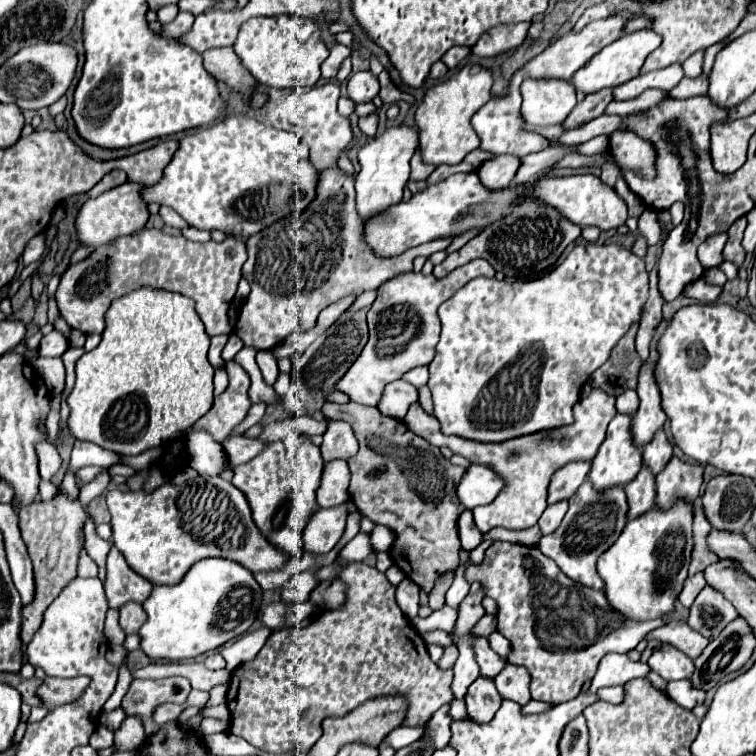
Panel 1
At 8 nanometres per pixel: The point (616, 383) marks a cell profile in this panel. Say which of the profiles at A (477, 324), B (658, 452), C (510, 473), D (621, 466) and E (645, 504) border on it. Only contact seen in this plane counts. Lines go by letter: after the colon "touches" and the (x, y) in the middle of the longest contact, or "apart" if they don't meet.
A: touches (612, 348)
B: apart
C: touches (605, 390)
D: apart
E: apart

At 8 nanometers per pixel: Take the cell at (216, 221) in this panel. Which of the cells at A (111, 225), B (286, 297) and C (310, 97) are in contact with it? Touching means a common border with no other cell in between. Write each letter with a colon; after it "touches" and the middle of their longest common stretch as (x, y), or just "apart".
A: touches (141, 194)
B: touches (271, 225)
C: touches (303, 142)

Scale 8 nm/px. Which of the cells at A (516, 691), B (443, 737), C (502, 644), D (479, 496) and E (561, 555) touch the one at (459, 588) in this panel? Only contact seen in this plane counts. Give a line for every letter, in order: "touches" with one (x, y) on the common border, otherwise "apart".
A: apart
B: apart
C: apart
D: apart
E: apart

